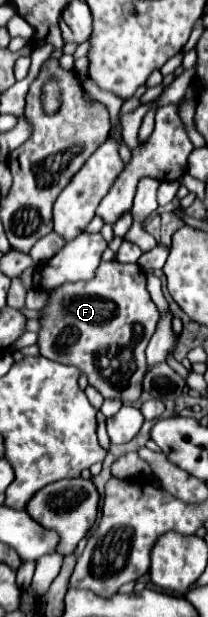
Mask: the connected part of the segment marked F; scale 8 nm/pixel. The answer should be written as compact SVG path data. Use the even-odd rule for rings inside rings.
M102 261L92 281L66 283L48 291L48 295L50 301L42 309L44 317L40 321L40 353L52 361L76 365L104 397L114 397L114 391L142 391L146 371L144 349L160 319L146 291L144 271L138 265ZM100 357L108 361L106 369L100 369Z

